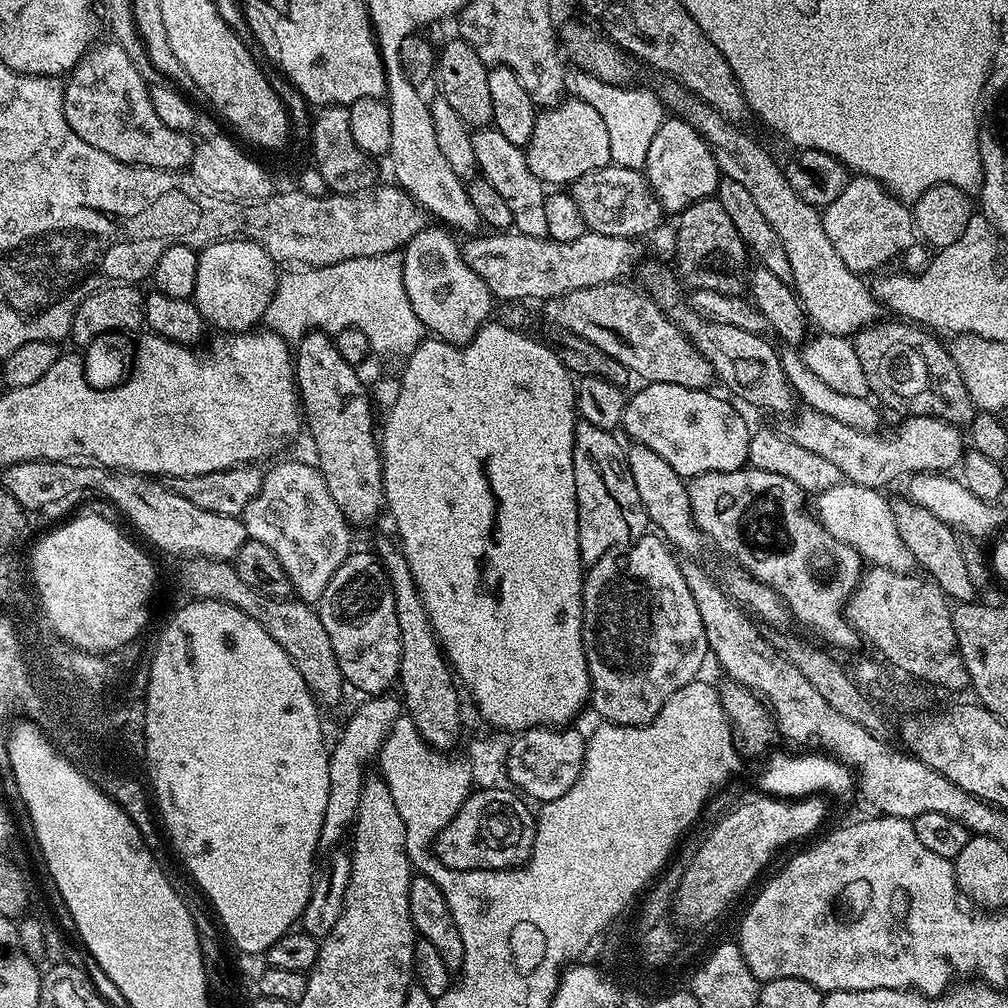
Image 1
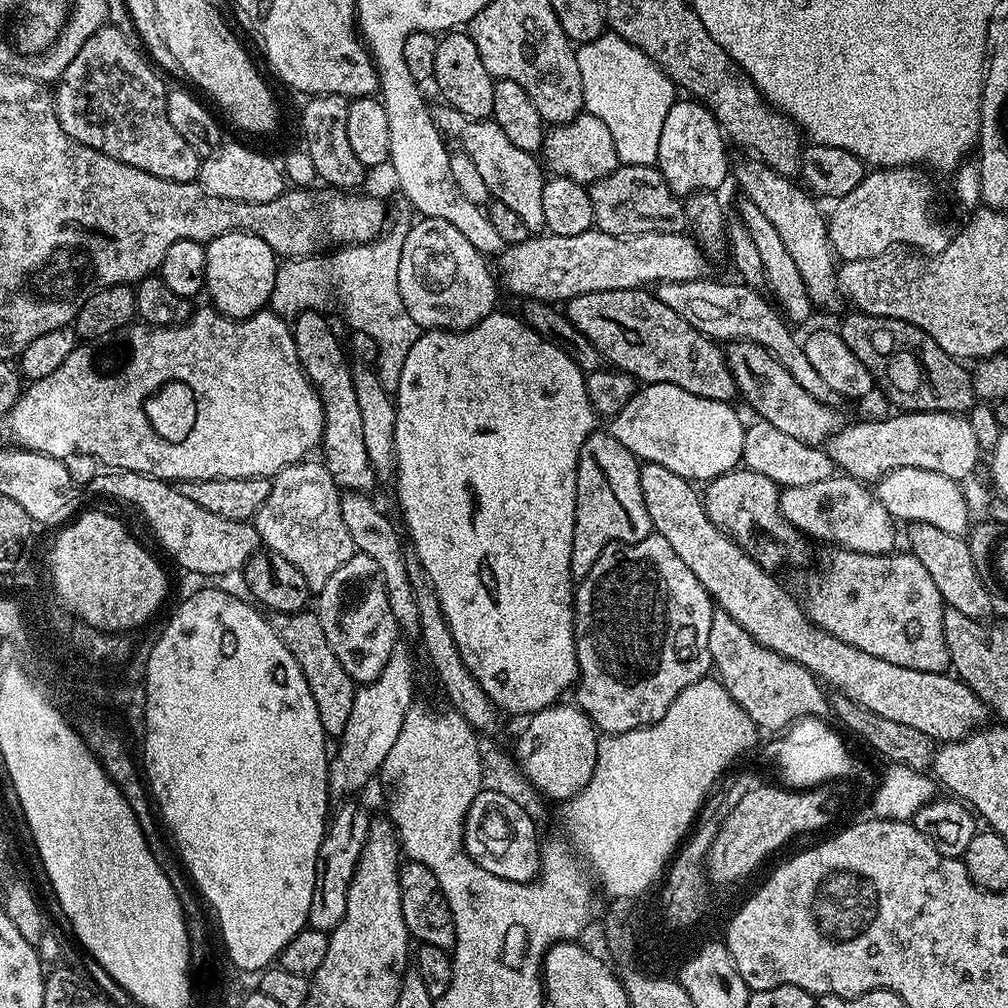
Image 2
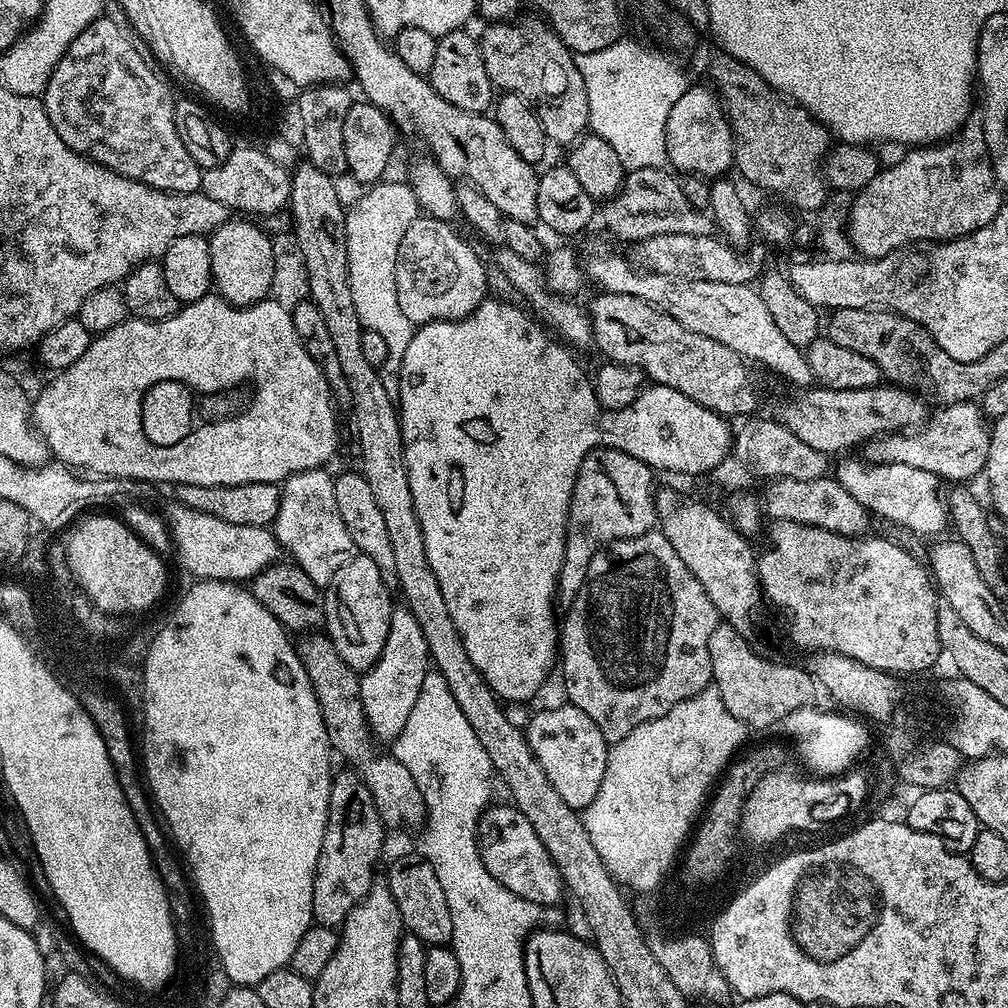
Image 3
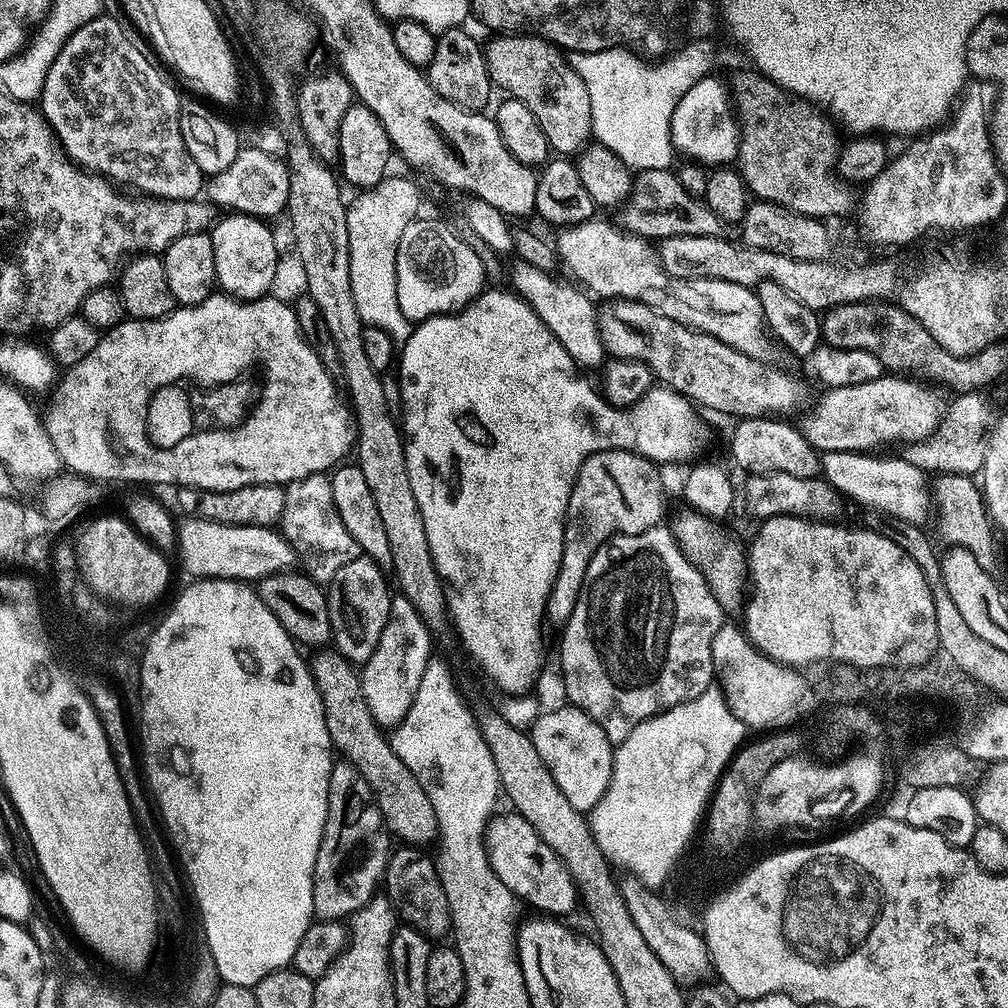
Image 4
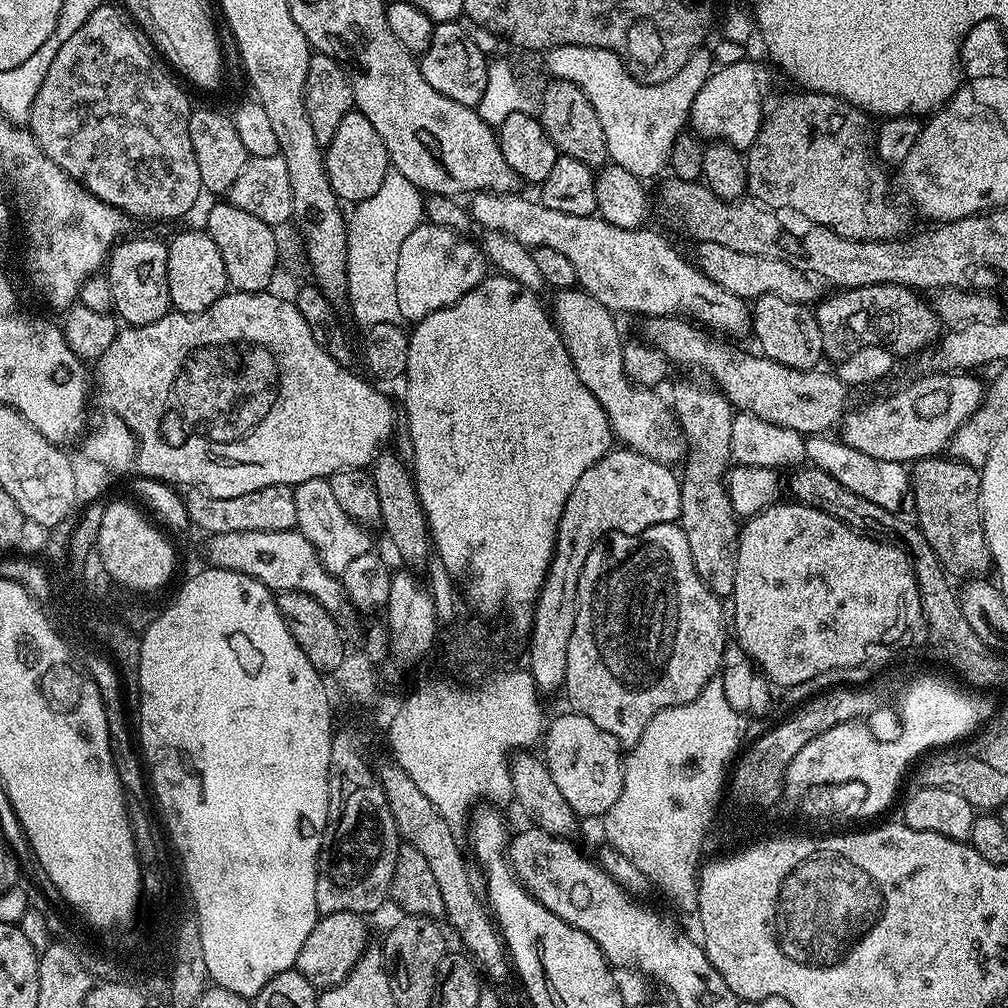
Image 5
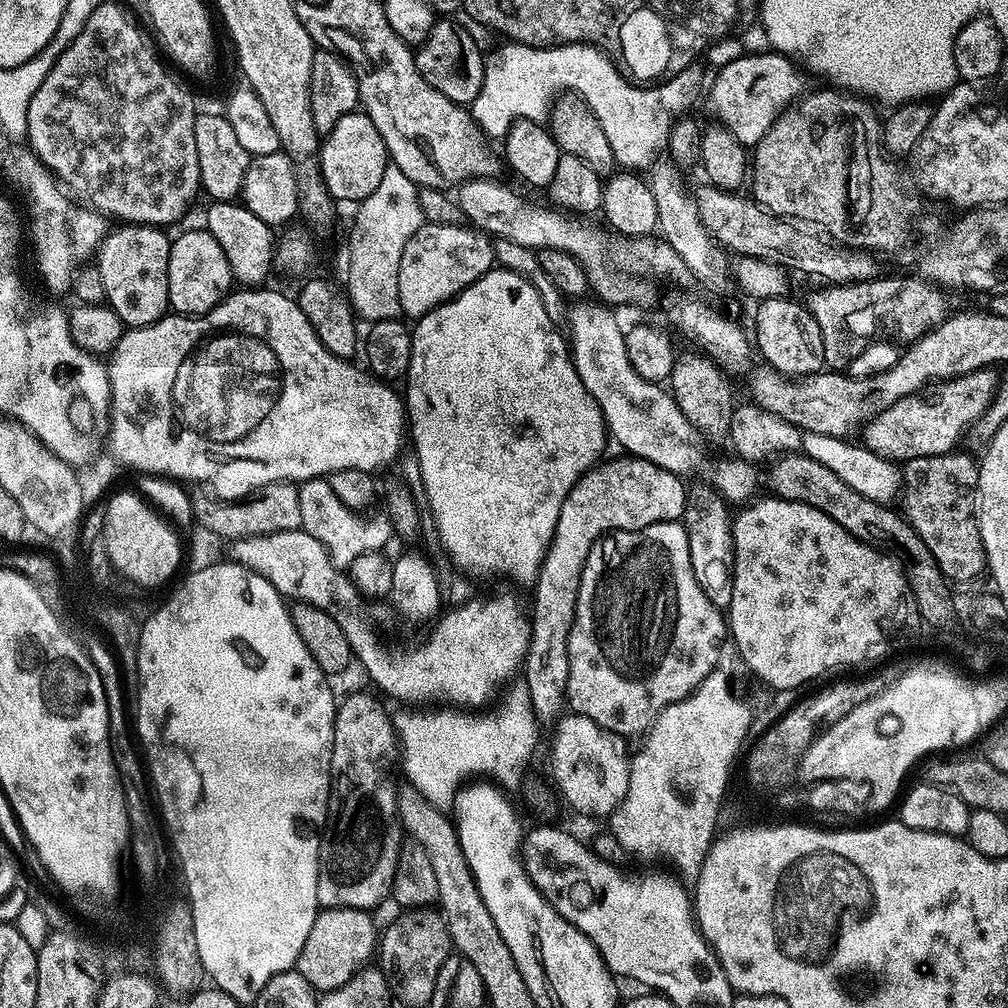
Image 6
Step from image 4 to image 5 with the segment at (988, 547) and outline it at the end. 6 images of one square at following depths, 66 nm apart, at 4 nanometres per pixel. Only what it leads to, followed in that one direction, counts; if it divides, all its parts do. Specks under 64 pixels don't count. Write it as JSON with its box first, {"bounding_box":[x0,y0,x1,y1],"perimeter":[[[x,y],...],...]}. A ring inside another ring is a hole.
{"bounding_box":[910,455,992,578],"perimeter":[[[943,455],[929,456],[926,460],[915,461],[910,468],[910,504],[916,507],[915,523],[920,533],[930,542],[934,554],[944,565],[945,572],[953,577],[964,576],[972,578],[977,574],[989,571],[992,564],[992,555],[986,542],[984,523],[980,520],[980,472],[964,464],[958,459],[947,458]]]}

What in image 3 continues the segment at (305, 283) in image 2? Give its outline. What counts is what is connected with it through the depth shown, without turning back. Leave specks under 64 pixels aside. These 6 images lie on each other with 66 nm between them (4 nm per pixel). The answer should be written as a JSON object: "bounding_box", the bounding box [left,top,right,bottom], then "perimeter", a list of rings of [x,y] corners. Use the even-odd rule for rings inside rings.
{"bounding_box":[344,178,422,405],"perimeter":[[[388,178],[371,185],[365,192],[368,193],[353,208],[349,207],[344,217],[348,285],[350,294],[354,294],[354,310],[358,310],[360,324],[363,328],[375,330],[386,342],[386,362],[378,371],[390,402],[399,405],[402,358],[406,358],[406,346],[410,346],[414,326],[410,318],[402,314],[402,306],[398,306],[398,286],[394,282],[394,270],[398,246],[402,246],[402,234],[410,230],[422,209],[416,201],[411,183],[408,182],[399,184]]]}

